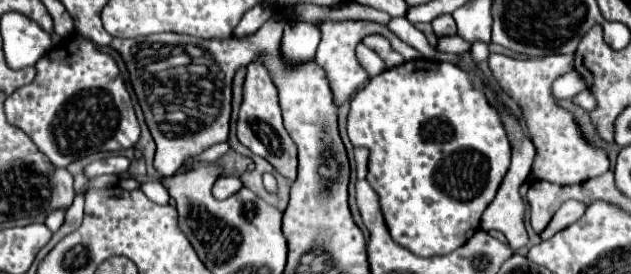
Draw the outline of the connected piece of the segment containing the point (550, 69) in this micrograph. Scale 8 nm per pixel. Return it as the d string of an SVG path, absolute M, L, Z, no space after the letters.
M489 55L489 69L499 87L521 107L529 139L535 145L535 161L531 167L533 179L545 179L557 185L581 185L609 171L609 159L601 149L587 145L569 111L555 105L551 85L561 73L573 69L573 55L548 55L541 59L513 59L507 55Z

